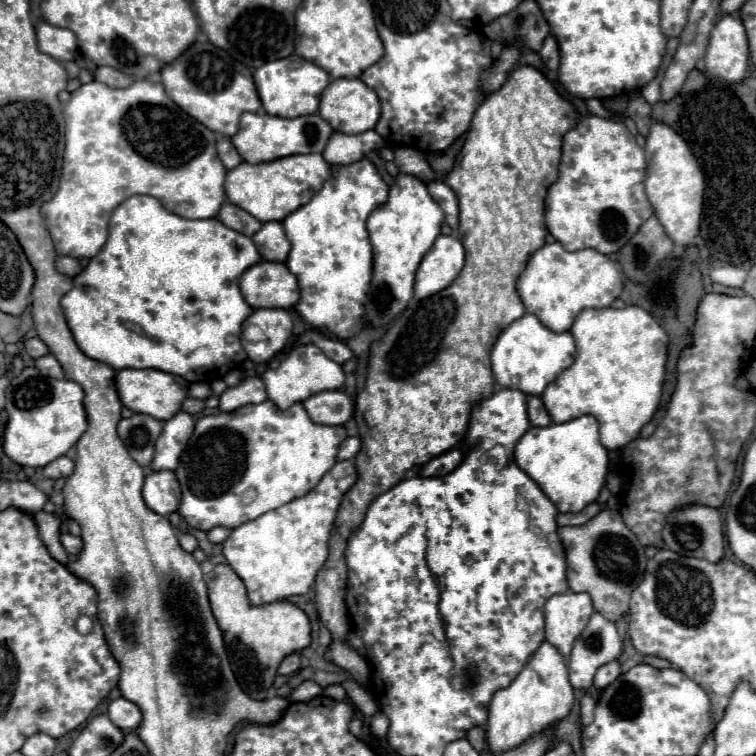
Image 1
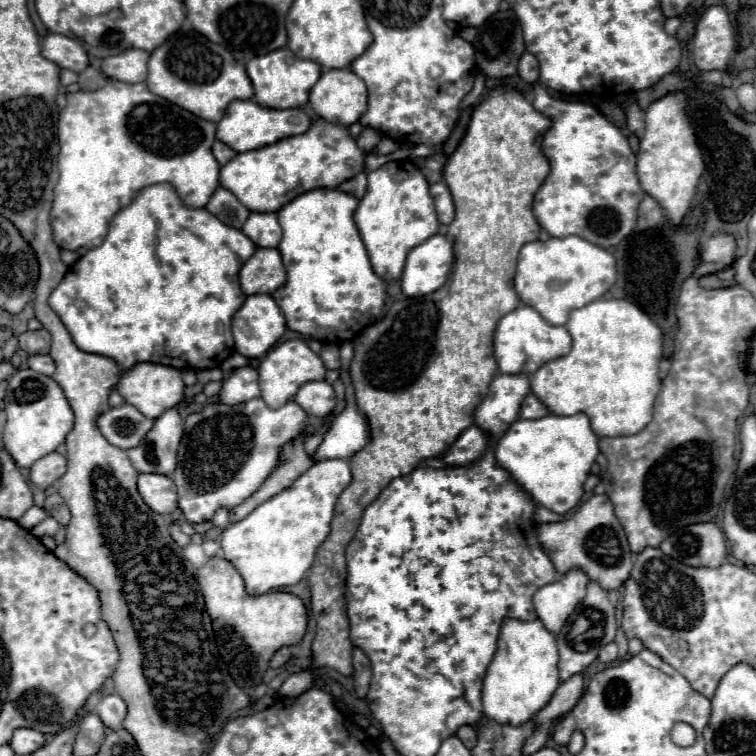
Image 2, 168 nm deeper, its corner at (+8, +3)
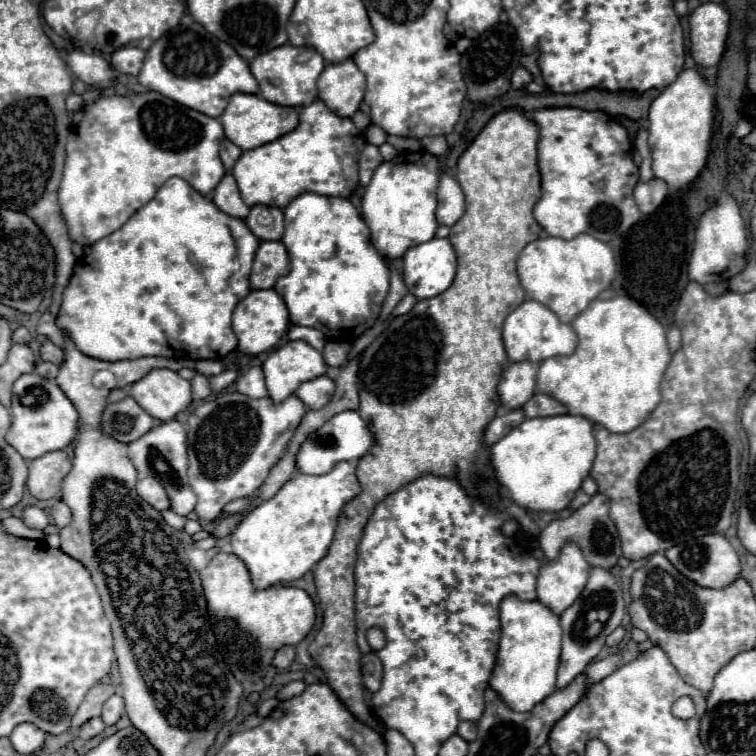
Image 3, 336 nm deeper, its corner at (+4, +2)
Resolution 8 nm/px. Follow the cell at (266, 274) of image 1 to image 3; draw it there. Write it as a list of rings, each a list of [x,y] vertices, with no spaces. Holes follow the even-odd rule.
[[[260,242],[260,248],[254,256],[254,266],[250,274],[252,290],[274,288],[280,274],[288,274],[288,252],[282,242]]]

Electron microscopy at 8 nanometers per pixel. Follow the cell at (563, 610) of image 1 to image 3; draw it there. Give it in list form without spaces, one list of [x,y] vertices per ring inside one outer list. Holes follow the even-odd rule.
[[[566,544],[560,556],[540,568],[538,576],[538,598],[544,606],[552,606],[556,614],[562,614],[584,590],[588,582],[590,566],[584,560],[576,544]]]

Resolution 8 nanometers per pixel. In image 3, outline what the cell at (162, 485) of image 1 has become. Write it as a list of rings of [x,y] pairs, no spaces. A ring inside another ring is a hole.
[[[148,476],[148,478],[140,478],[136,484],[136,492],[138,496],[148,502],[150,506],[154,506],[156,510],[168,510],[168,494],[164,494],[164,486],[160,486],[160,482],[156,482],[156,478]]]

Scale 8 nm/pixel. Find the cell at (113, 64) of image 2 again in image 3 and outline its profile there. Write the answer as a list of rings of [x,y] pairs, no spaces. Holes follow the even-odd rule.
[[[126,46],[120,48],[112,54],[110,64],[118,74],[130,74],[130,76],[138,76],[140,74],[140,66],[144,64],[144,50],[136,48],[136,46]]]

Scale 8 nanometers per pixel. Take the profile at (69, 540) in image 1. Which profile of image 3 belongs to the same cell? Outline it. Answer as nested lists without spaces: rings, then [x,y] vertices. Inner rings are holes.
[[[28,506],[22,514],[22,520],[28,528],[38,528],[38,530],[44,530],[50,524],[46,512],[42,508],[36,508],[36,506]]]

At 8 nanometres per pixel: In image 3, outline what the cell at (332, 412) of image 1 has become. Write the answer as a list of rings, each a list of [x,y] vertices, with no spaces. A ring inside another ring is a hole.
[[[318,376],[314,380],[300,384],[300,388],[296,390],[296,396],[310,410],[320,410],[320,406],[326,406],[332,400],[332,390],[334,390],[334,382],[328,376]]]

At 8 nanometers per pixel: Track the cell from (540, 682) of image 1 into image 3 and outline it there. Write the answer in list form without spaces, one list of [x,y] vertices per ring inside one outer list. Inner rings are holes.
[[[508,596],[500,604],[500,626],[502,636],[496,666],[490,676],[490,688],[498,692],[508,708],[516,712],[530,712],[556,690],[556,668],[560,662],[562,640],[560,618],[538,600],[522,602],[516,596]]]

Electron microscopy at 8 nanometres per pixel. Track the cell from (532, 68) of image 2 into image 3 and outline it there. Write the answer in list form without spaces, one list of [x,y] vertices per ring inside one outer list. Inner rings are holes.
[[[518,66],[512,74],[512,88],[522,88],[522,86],[530,84],[532,80],[534,80],[534,76],[524,66]]]

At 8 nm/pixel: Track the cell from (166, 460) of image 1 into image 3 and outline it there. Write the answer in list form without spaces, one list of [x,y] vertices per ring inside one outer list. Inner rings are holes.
[[[168,420],[162,422],[160,426],[152,428],[148,434],[144,434],[144,438],[138,438],[136,442],[128,444],[128,456],[134,464],[134,468],[138,470],[138,474],[142,476],[154,476],[168,492],[170,502],[172,502],[172,510],[188,516],[194,506],[196,506],[196,496],[188,486],[188,476],[186,476],[186,468],[188,468],[188,458],[186,458],[186,430],[178,420]]]

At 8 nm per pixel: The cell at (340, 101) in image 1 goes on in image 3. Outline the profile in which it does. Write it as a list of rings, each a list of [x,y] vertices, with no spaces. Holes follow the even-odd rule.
[[[350,58],[338,64],[326,64],[324,72],[318,78],[318,98],[340,118],[352,118],[364,100],[364,74]]]

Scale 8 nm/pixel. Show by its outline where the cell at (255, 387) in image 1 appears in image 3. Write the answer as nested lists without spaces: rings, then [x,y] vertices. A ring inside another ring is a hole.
[[[252,366],[236,380],[236,392],[248,396],[248,398],[266,398],[266,386],[264,386],[264,374],[260,366]]]

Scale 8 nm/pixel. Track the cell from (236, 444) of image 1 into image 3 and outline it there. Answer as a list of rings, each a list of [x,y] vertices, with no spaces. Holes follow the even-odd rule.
[[[232,392],[198,406],[188,418],[188,480],[198,496],[194,508],[198,520],[212,522],[220,516],[224,504],[252,496],[282,456],[304,414],[306,406],[296,396],[274,404],[270,398],[252,400]]]

